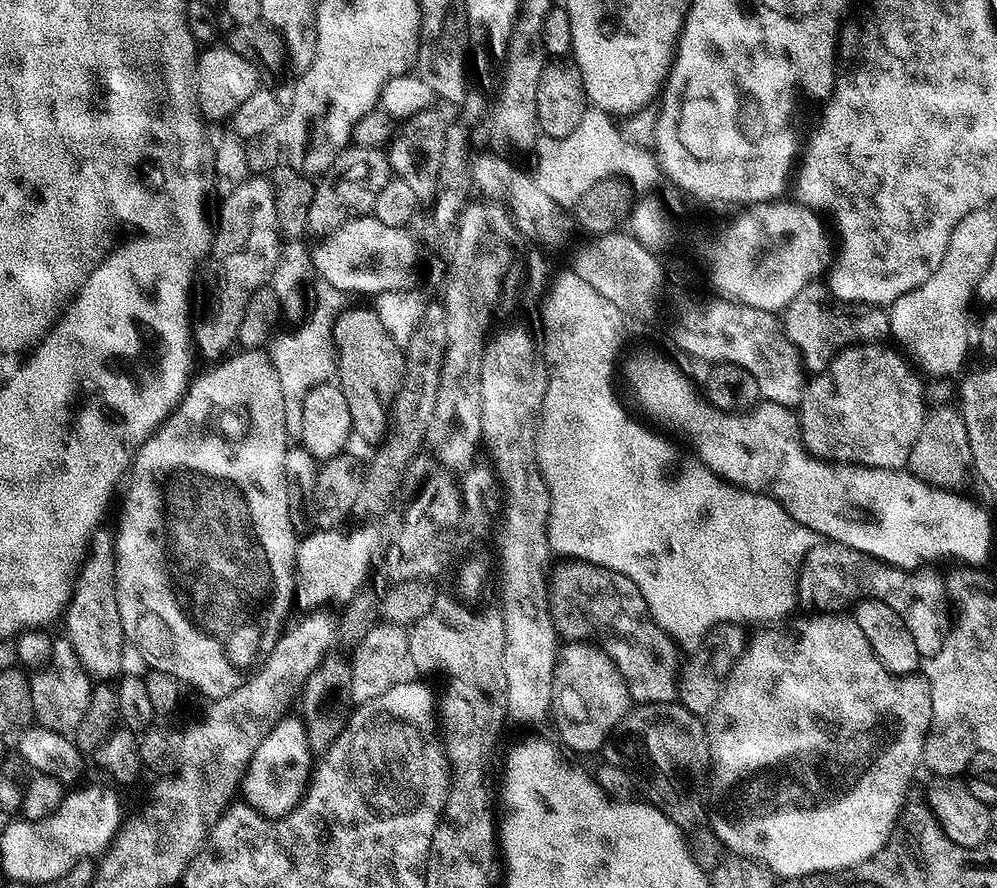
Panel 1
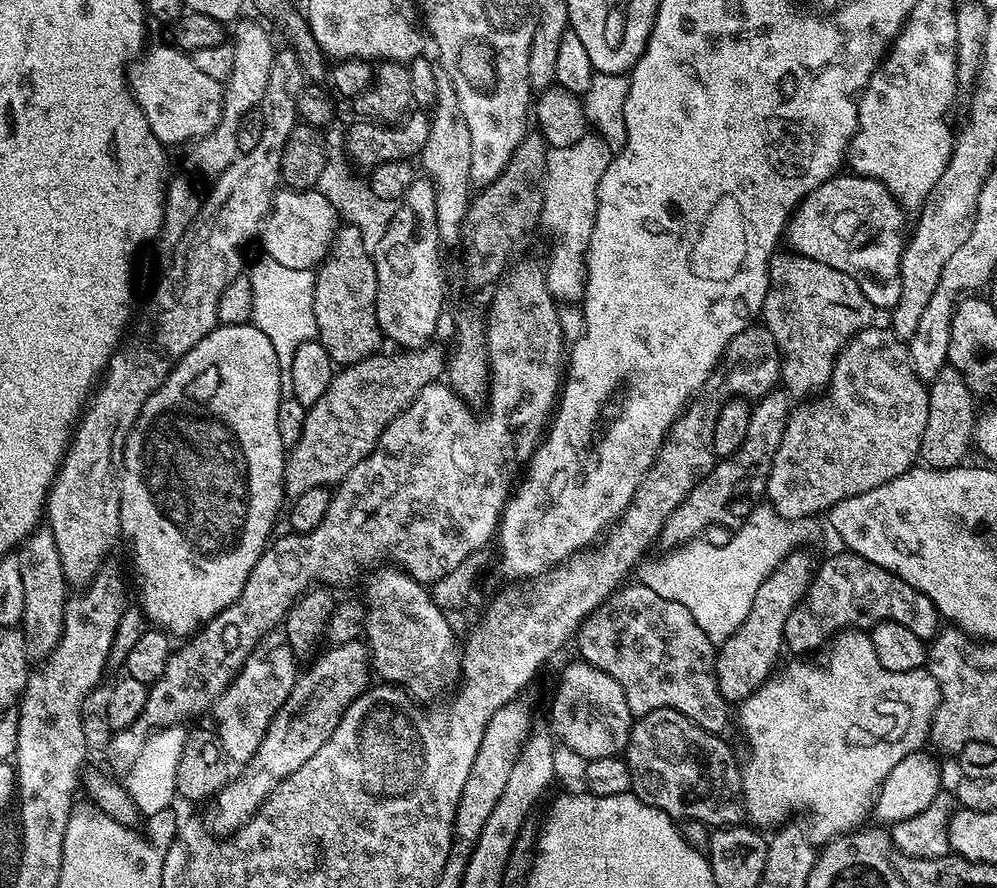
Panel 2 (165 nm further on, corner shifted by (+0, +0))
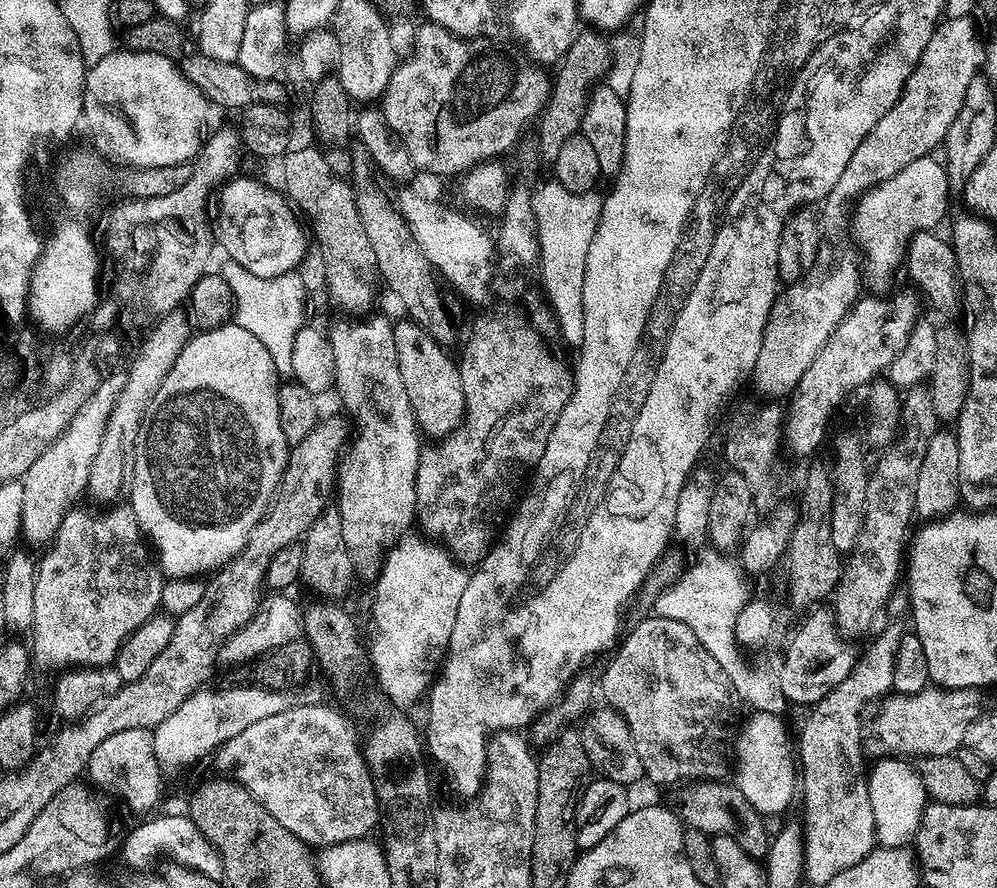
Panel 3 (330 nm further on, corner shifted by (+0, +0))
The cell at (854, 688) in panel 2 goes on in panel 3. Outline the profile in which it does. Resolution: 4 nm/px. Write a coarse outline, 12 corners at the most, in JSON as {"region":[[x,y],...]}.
{"region":[[974,688],[892,694],[876,740],[899,758],[951,756],[980,716]]}

